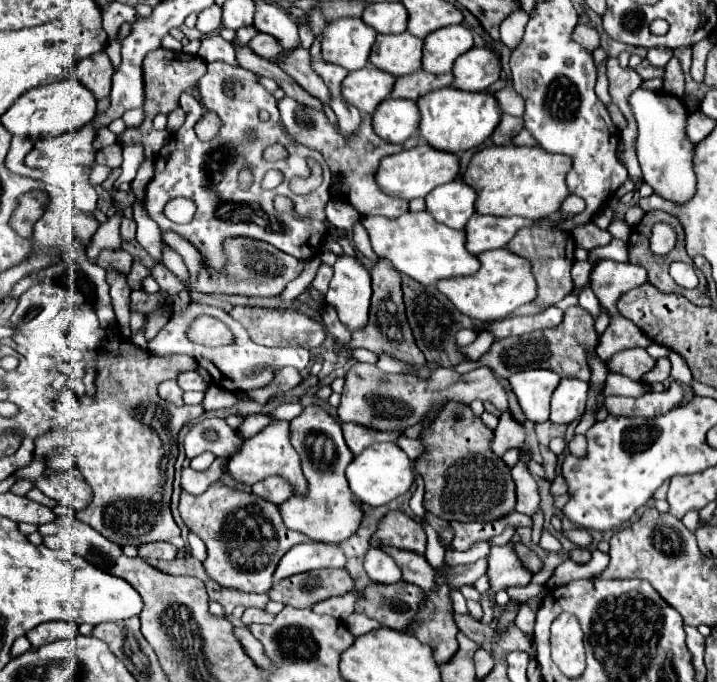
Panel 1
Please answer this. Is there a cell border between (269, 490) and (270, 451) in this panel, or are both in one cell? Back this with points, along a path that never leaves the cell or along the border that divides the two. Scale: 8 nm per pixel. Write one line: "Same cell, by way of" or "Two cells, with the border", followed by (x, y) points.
Two cells, with the border (250, 489), (254, 484), (276, 475), (293, 484), (296, 496)

